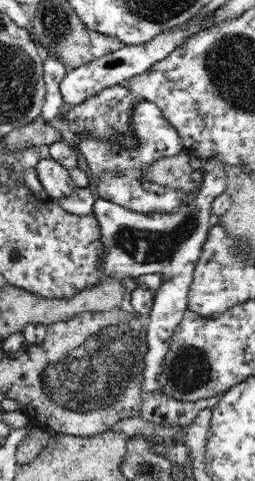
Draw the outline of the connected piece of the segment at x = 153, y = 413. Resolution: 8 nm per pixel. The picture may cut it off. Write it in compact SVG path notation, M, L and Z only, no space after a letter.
M186 156L191 170L202 172L201 188L193 197L178 206L174 211L166 213L138 213L130 208L114 202L96 199L92 213L101 225L102 241L108 255L104 257L106 277L122 278L142 277L155 274L164 278L162 285L155 291L136 288L132 291L131 303L134 311L148 317L148 326L144 332L143 381L141 385L140 419L156 426L170 428L188 428L204 409L212 409L218 403L219 396L198 401L176 401L160 391L159 375L163 358L170 349L170 339L185 311L189 308L189 290L194 278L194 269L200 259L204 241L208 237L213 223L212 201L227 189L226 167L221 159L206 160Z

